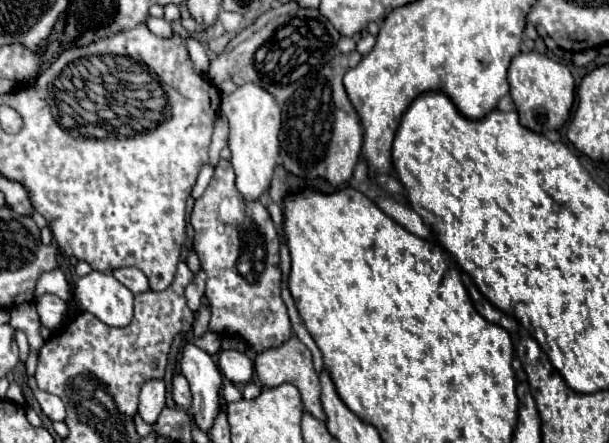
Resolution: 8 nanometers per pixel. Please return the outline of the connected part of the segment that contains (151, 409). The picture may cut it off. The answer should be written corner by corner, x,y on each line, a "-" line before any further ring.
149,381
143,385
139,395
139,415
145,423
155,423
161,409
165,407
165,385
163,381

